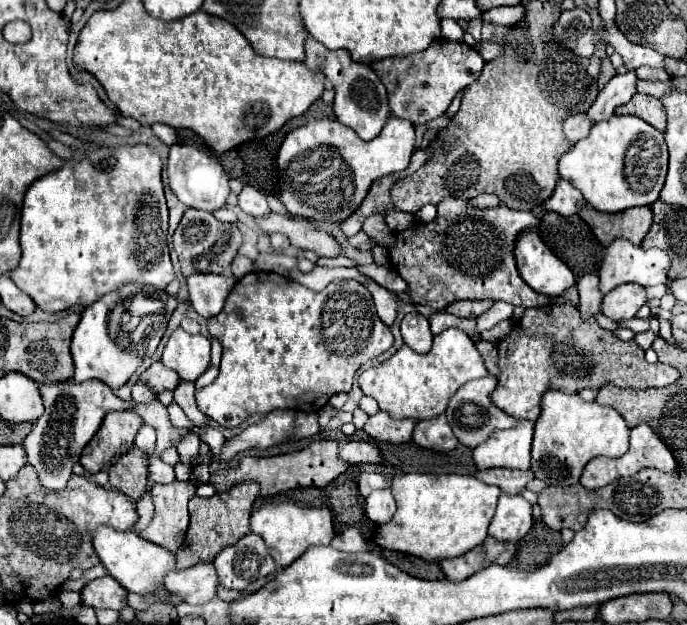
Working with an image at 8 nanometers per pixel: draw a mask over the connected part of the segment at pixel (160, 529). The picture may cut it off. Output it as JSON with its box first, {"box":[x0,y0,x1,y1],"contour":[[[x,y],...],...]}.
{"box":[139,480,195,552],"contour":[[[175,480],[165,486],[157,484],[153,488],[155,516],[151,524],[139,532],[139,536],[163,548],[171,548],[171,552],[177,552],[189,528],[187,502],[193,494],[195,494],[195,484],[191,482]]]}

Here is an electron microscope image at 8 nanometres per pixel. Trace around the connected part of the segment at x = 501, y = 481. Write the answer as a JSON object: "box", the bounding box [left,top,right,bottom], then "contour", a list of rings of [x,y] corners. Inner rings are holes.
{"box":[475,468,535,494],"contour":[[[489,468],[489,470],[477,470],[475,476],[483,480],[485,484],[493,484],[501,488],[505,494],[521,494],[527,488],[527,482],[535,478],[531,470],[511,470],[511,468]]]}

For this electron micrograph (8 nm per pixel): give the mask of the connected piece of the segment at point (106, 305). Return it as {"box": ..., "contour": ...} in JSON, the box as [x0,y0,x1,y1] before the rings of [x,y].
{"box":[71,286,163,390],"contour":[[[121,286],[117,292],[105,294],[101,300],[97,300],[95,304],[87,306],[87,308],[81,312],[81,322],[79,322],[79,326],[75,328],[75,332],[73,332],[73,342],[71,342],[71,354],[73,354],[73,360],[75,360],[75,376],[73,376],[73,382],[77,382],[77,384],[95,378],[95,380],[101,380],[103,384],[107,384],[111,390],[117,390],[117,388],[121,388],[121,386],[131,378],[131,374],[141,366],[141,362],[143,362],[145,358],[149,358],[149,356],[157,350],[157,344],[159,344],[163,332],[155,332],[155,334],[151,336],[151,348],[145,348],[145,356],[129,354],[129,352],[121,350],[121,348],[109,338],[105,316],[109,314],[109,308],[113,308],[113,304],[117,304],[117,298],[125,298],[123,286]]]}

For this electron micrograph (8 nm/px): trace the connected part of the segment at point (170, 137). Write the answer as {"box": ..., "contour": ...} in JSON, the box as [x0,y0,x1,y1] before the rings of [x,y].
{"box":[151,124,177,146],"contour":[[[153,124],[151,128],[153,128],[155,136],[159,136],[167,146],[173,146],[173,144],[177,142],[177,134],[175,134],[175,130],[173,130],[171,126],[165,126],[165,124]]]}

